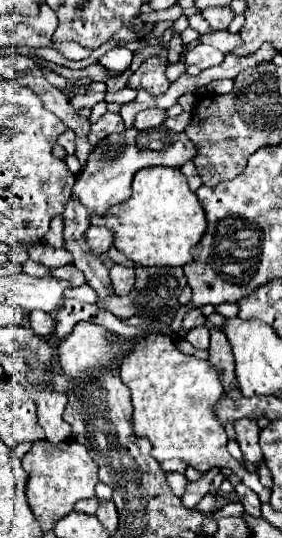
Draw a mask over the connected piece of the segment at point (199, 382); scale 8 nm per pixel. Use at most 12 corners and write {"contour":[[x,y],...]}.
{"contour":[[171,335],[135,339],[119,371],[133,433],[153,457],[199,473],[229,467],[211,411],[223,395],[209,361]]}

